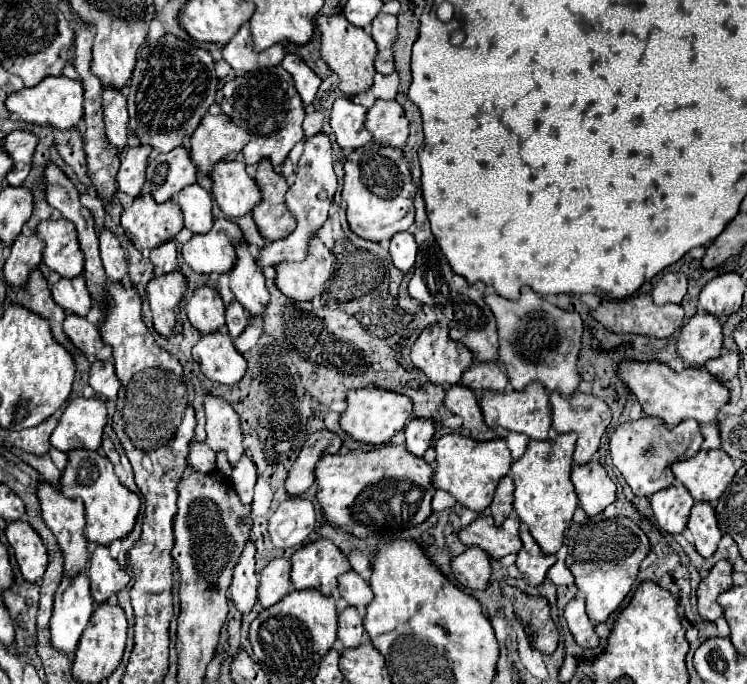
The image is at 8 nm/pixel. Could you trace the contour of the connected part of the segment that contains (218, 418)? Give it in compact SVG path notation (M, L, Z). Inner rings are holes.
M207 394L203 400L203 408L207 414L207 440L205 444L213 452L227 452L227 460L235 466L245 454L243 448L243 430L239 424L237 412L219 396Z

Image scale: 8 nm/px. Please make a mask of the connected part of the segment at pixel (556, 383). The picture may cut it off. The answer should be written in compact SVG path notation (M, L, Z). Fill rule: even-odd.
M523 288L519 300L505 300L495 292L485 294L485 302L495 312L499 332L499 364L509 376L515 390L523 390L529 382L539 380L549 392L557 390L561 396L571 396L579 384L577 356L581 348L583 322L575 310L561 310L551 306L531 288Z

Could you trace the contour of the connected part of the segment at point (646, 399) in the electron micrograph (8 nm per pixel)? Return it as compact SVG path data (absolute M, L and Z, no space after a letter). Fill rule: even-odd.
M621 362L617 376L631 388L637 402L641 404L647 416L661 418L667 428L683 420L697 420L699 424L717 424L717 414L725 404L729 404L729 390L719 384L705 368L701 370L683 370L677 374L661 362Z

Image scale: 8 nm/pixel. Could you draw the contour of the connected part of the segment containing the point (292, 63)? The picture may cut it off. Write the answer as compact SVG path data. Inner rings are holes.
M285 54L281 66L293 76L295 88L297 88L299 96L303 98L303 104L309 106L311 100L317 94L317 88L321 84L321 78L297 54Z

